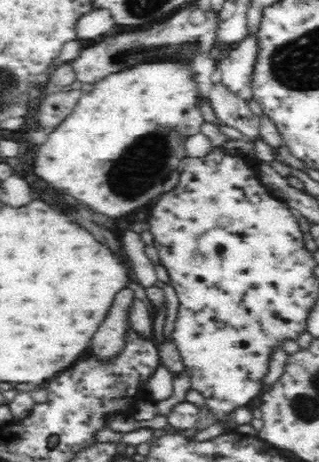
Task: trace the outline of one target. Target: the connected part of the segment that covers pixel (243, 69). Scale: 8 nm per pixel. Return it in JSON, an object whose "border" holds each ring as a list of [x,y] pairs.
{"border":[[[249,34],[237,45],[227,47],[225,57],[219,62],[221,83],[246,102],[253,97],[250,86],[256,56],[258,56],[256,36]]]}

